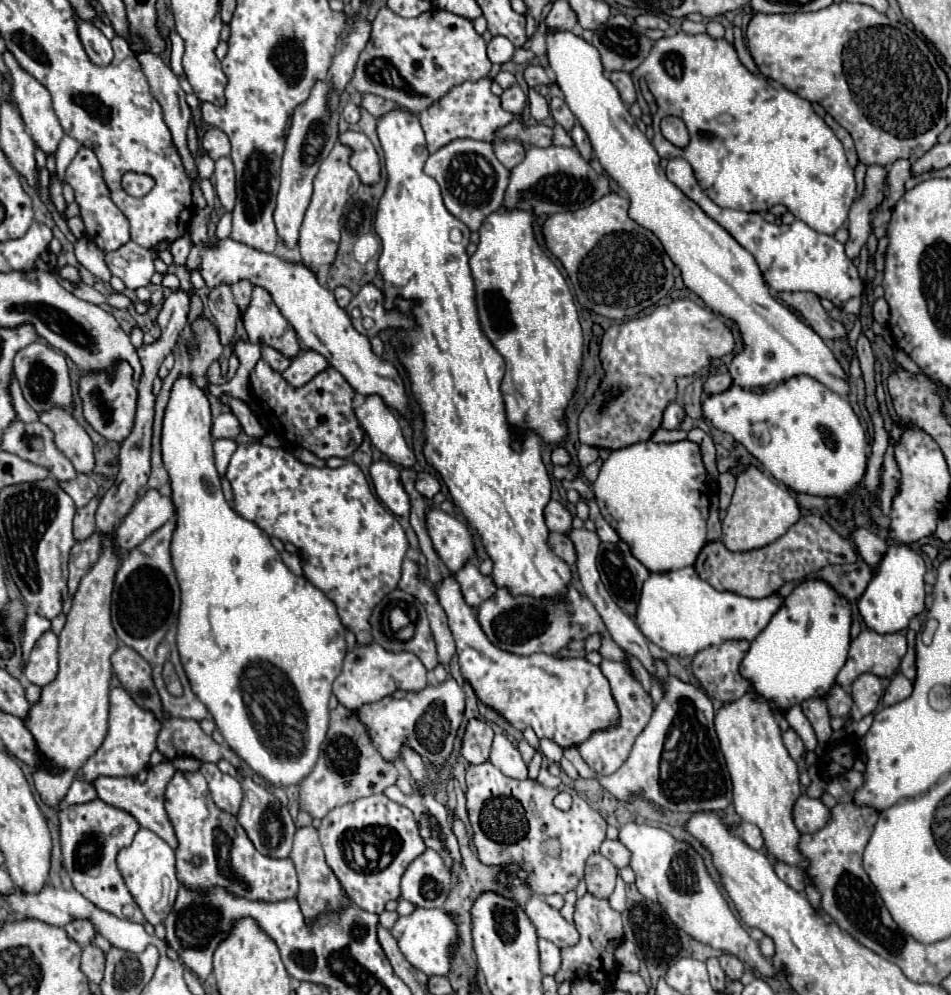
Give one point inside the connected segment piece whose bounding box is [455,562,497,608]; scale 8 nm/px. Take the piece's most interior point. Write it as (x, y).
(476, 588)

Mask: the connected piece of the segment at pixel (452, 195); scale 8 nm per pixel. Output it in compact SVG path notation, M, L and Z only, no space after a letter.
M469 138L451 142L449 146L437 150L437 154L431 154L425 164L425 172L439 182L447 210L455 218L465 222L469 230L479 230L481 222L491 212L503 206L505 190L509 186L509 176L511 176L511 172L495 158L493 144L473 142Z

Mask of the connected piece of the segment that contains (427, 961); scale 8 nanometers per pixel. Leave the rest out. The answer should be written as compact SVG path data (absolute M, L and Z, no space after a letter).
M417 908L413 914L409 916L399 916L399 920L395 922L395 926L391 928L393 938L399 944L399 950L403 952L403 956L421 972L425 972L427 976L445 976L449 972L449 954L451 954L451 942L455 940L457 928L451 922L451 918L439 910L427 910L427 908Z

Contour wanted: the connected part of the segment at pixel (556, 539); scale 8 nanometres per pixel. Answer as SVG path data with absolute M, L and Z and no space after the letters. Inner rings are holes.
M551 532L549 534L549 544L553 546L555 554L559 558L563 558L569 566L573 566L577 562L577 552L575 552L575 544L571 542L569 536L565 534L557 534L557 532Z

